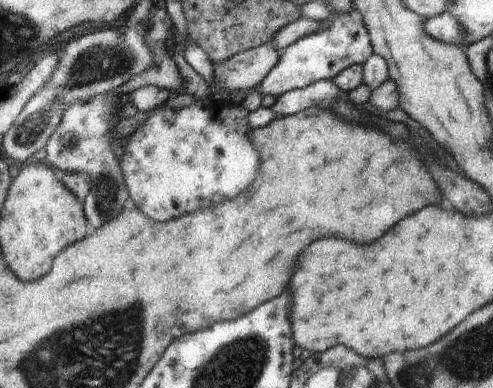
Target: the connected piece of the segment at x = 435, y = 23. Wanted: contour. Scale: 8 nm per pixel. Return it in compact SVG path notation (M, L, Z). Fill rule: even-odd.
M446 12L433 18L424 17L424 32L428 36L432 36L434 40L445 44L458 45L462 48L474 43L474 40L462 28L462 24L458 22L458 18L454 18L452 14Z

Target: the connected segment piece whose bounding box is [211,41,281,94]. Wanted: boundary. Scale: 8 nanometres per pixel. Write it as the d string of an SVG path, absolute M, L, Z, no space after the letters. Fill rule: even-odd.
M272 41L257 48L233 55L222 64L213 64L216 82L220 89L212 89L213 94L224 91L242 90L248 92L258 87L279 63L281 53Z

